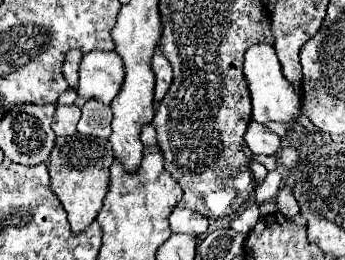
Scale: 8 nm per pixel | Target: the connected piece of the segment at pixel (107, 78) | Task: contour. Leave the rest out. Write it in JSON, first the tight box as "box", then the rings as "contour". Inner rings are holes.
{"box":[75,51,125,107],"contour":[[[115,51],[85,53],[79,65],[79,85],[75,105],[81,107],[89,99],[97,99],[109,105],[119,93],[123,77],[125,77],[123,63]]]}

